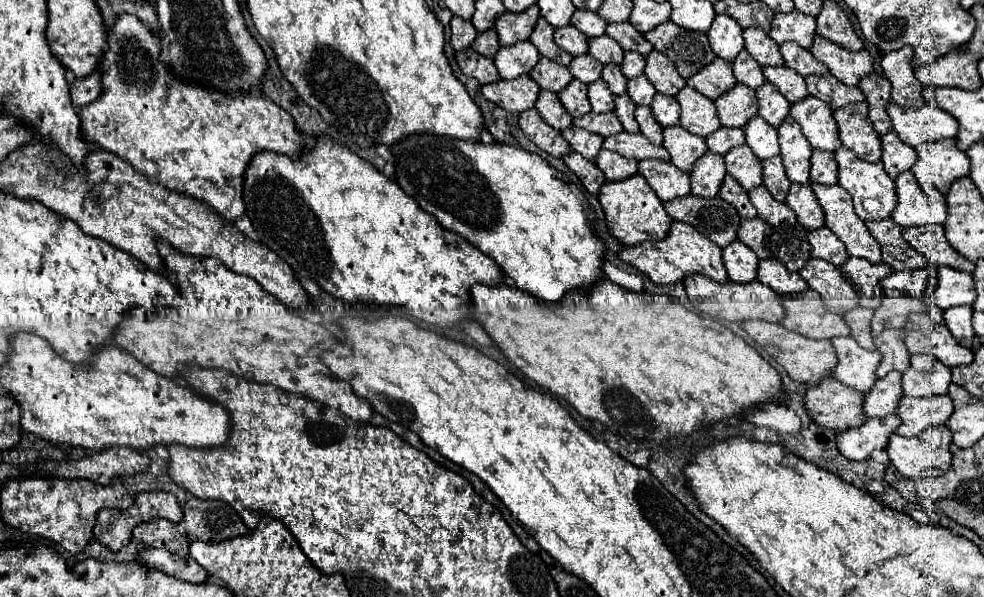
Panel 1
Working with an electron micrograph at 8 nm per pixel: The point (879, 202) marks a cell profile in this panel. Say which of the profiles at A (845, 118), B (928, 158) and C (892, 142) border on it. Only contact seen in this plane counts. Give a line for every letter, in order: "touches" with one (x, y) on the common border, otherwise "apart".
A: touches (859, 157)
B: apart
C: touches (886, 172)

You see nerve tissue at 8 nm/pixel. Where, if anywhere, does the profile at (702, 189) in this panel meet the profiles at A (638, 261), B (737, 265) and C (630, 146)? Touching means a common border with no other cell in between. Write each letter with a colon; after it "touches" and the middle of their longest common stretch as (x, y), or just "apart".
A: apart
B: apart
C: apart

